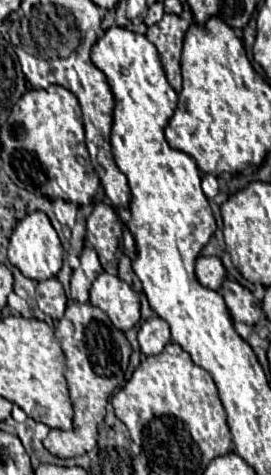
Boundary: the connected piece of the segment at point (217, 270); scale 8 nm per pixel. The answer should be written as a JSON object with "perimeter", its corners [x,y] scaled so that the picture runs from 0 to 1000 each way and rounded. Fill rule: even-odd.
{"perimeter":[[[731,539],[723,581],[731,581],[745,602],[760,602],[775,611],[812,611],[819,594],[834,585],[834,568],[827,568],[812,543],[797,543],[797,539]]]}

